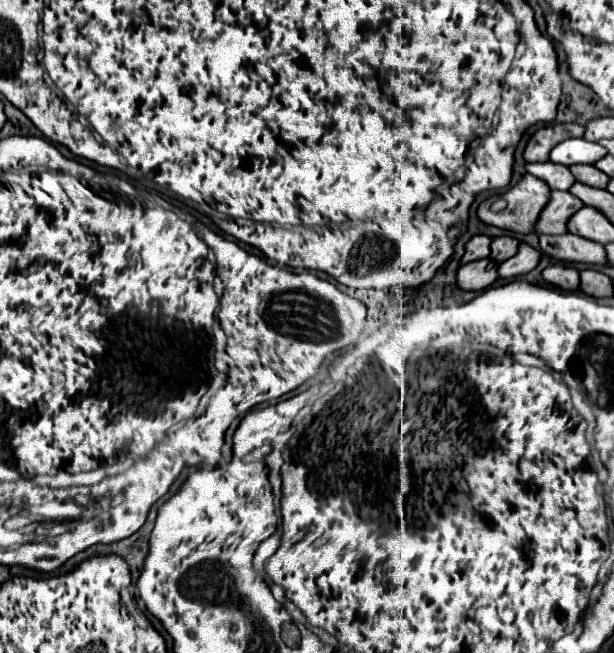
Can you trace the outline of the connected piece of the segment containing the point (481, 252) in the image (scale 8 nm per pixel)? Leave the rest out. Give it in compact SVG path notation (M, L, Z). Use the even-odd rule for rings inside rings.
M482 234L480 236L472 236L468 240L468 244L466 244L466 252L462 256L462 264L490 256L490 242L492 242L490 236L482 236Z

